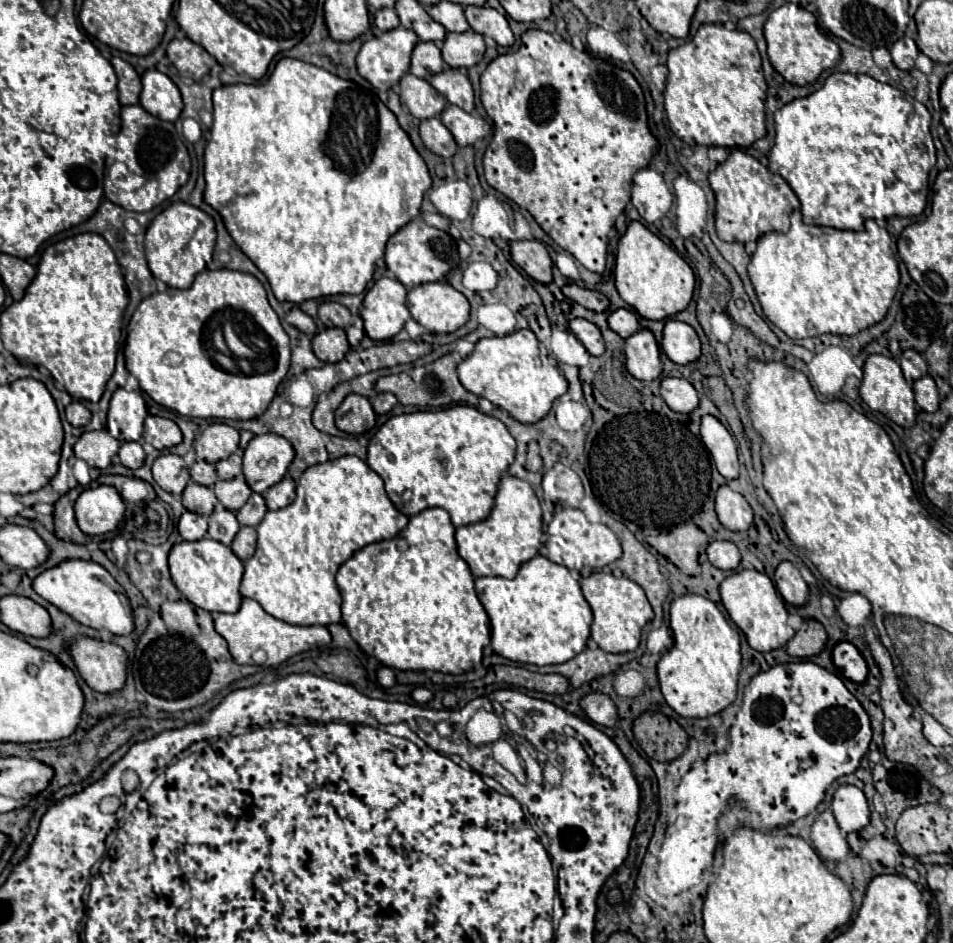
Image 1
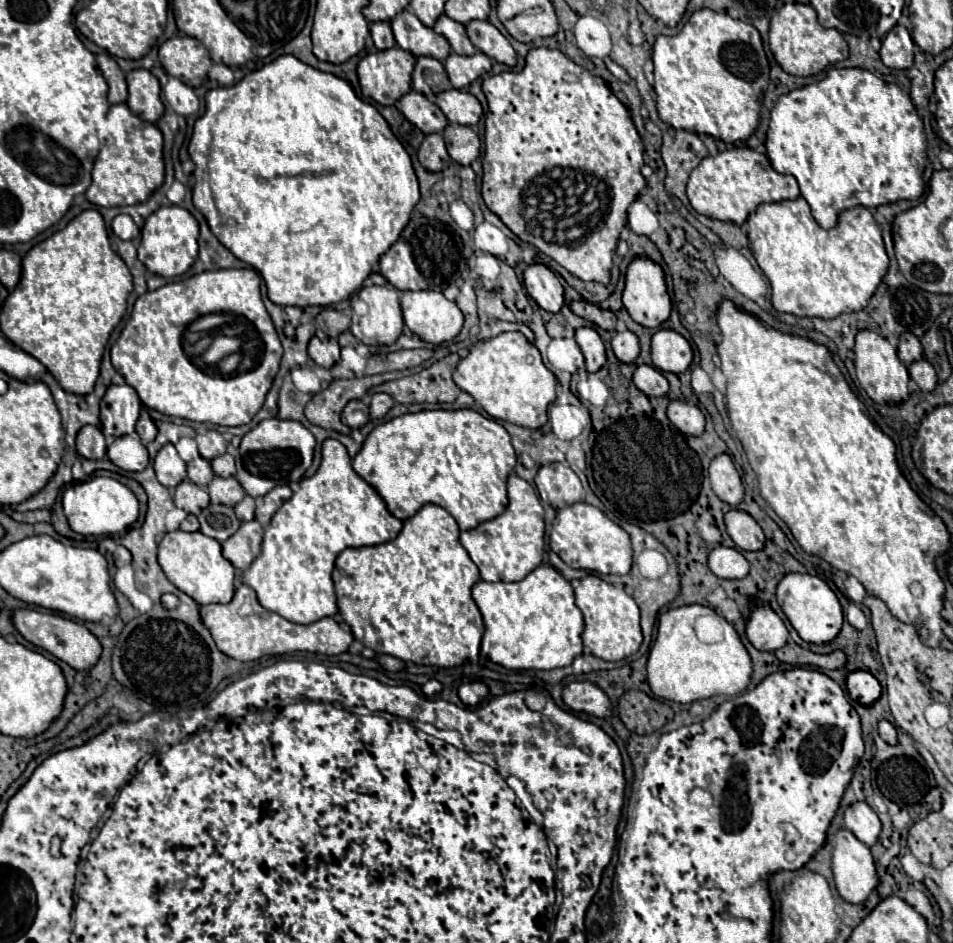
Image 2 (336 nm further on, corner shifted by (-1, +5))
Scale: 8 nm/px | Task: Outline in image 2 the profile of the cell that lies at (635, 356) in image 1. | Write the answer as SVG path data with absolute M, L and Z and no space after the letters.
M638 366L634 372L634 384L638 390L642 390L646 396L666 396L668 394L668 380L662 376L660 370L652 366Z

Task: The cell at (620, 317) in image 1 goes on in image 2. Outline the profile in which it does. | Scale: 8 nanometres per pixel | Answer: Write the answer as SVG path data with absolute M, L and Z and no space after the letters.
M630 330L616 332L614 338L612 338L612 350L614 350L614 354L616 354L616 358L620 362L632 364L640 354L640 346L638 346L636 334L632 334Z

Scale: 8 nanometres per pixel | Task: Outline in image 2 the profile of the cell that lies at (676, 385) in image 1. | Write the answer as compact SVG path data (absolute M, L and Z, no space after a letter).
M680 400L670 402L668 418L686 436L702 436L704 432L704 414L692 402L680 402Z

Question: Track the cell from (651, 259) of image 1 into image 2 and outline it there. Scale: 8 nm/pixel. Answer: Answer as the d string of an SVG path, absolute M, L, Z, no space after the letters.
M636 258L626 272L622 302L634 322L646 328L658 328L668 320L672 302L666 290L664 272L646 258Z

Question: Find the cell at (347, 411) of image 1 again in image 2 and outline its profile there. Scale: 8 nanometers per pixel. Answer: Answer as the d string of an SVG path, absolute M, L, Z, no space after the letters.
M352 400L342 412L342 422L350 428L360 428L368 422L368 404L364 400Z

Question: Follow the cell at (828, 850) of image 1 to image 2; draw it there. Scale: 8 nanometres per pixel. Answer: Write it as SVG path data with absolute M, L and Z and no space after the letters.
M840 830L834 838L834 852L832 852L832 872L834 872L834 882L836 890L842 900L850 904L862 904L870 896L870 892L880 884L880 878L876 874L876 864L870 854L870 848L862 844L852 832Z

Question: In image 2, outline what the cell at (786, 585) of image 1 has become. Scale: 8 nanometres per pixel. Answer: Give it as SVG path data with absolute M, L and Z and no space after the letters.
M786 574L776 590L776 600L786 618L790 620L792 628L798 632L798 636L808 644L830 644L844 622L842 606L834 594L834 590L818 576L810 574Z

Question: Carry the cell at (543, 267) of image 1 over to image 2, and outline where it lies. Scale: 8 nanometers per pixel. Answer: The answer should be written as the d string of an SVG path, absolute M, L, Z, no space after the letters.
M532 264L526 268L524 286L528 296L542 310L556 314L564 306L564 288L544 264Z

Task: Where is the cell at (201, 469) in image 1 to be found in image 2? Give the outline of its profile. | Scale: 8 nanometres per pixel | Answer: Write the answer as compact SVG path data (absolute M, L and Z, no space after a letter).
M196 458L196 460L190 460L188 462L188 480L198 484L198 486L208 486L208 482L214 478L214 472L212 472L212 466L208 460L204 458Z

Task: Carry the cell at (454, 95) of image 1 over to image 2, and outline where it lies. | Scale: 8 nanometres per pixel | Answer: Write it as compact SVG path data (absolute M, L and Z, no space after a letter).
M446 90L444 94L438 94L434 102L450 124L474 126L482 116L480 102L468 90Z

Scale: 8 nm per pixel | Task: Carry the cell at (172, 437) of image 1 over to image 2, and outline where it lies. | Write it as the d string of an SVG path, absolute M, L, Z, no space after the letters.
M146 408L140 412L140 420L138 420L138 424L136 424L136 432L138 432L138 436L142 438L144 444L148 444L148 442L152 442L152 440L156 438L156 432L158 432L158 430L156 430L152 418L148 416Z

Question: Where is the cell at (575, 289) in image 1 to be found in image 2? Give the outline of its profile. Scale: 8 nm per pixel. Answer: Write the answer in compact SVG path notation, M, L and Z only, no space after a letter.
M576 300L570 304L570 310L574 314L578 314L580 318L596 324L598 328L602 330L614 330L616 328L616 316L610 312L610 310L602 310L590 302L584 302L584 300Z

